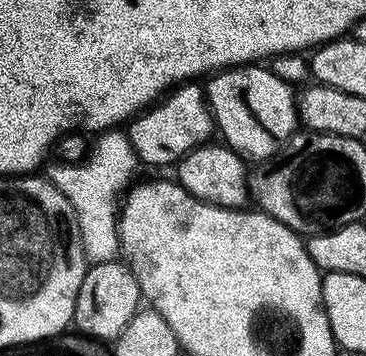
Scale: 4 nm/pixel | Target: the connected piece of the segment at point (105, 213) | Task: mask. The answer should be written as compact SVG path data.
M103 131L97 134L95 141L98 142L94 145L94 154L87 161L79 165L54 165L48 172L48 180L61 191L64 199L68 199L68 203L72 203L86 259L90 263L113 261L119 256L120 198L131 188L134 172L140 169L139 159L125 132Z

